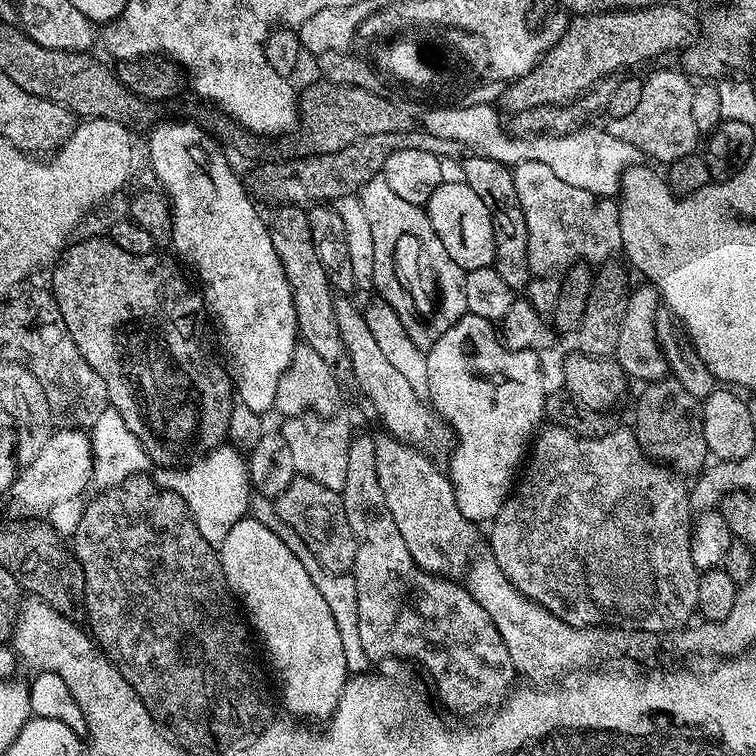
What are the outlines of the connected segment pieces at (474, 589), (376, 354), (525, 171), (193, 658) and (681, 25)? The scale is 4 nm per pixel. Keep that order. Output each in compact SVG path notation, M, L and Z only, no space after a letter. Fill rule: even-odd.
M477 555L469 563L466 573L466 587L482 610L490 614L490 622L502 634L502 642L506 642L506 650L510 650L510 658L514 662L517 673L524 676L525 681L556 680L567 672L576 672L587 664L600 666L605 661L600 656L600 628L575 628L562 622L550 610L528 600L502 574L498 562L492 555Z
M340 298L336 301L338 334L342 334L344 349L348 351L348 367L351 375L356 375L356 384L365 398L372 403L374 411L380 415L387 431L404 444L420 449L433 457L447 457L454 447L454 433L448 423L436 415L431 403L419 396L406 382L406 377L382 354L378 341L374 339L374 330L366 326L366 318L359 307L355 308L350 299Z
M522 162L512 168L514 190L518 190L518 202L526 218L526 238L528 239L528 265L532 276L563 274L573 264L585 263L599 266L611 261L615 252L622 249L622 226L620 225L620 205L611 196L596 196L587 190L578 190L567 182L562 182L542 162Z
M137 474L116 485L115 488L105 488L97 491L96 497L84 508L80 521L76 524L76 537L70 540L70 547L75 552L78 562L84 571L84 603L83 611L88 611L90 635L101 648L108 659L123 672L126 682L136 691L136 696L146 705L148 712L156 719L183 747L189 750L195 748L220 748L231 740L243 741L251 737L254 730L265 727L264 720L264 684L260 681L260 668L256 665L256 652L248 641L250 628L234 599L234 593L229 588L220 553L198 530L196 520L184 501L183 495L176 492L159 492L155 484L147 480L147 475Z
M657 2L654 6L649 8L619 8L613 12L594 12L591 14L580 14L575 18L567 21L567 32L552 48L548 49L543 54L543 59L540 59L532 70L524 77L519 77L517 80L512 81L503 89L502 92L502 108L505 113L513 114L518 111L533 109L536 106L568 106L573 102L578 101L580 97L585 94L591 93L601 82L607 81L615 72L620 72L623 68L632 68L635 64L644 64L647 60L656 60L659 56L667 57L676 48L676 44L681 44L684 40L687 40L687 35L691 32L691 22L689 19L685 19L685 16L681 15L681 11L675 11L672 2Z

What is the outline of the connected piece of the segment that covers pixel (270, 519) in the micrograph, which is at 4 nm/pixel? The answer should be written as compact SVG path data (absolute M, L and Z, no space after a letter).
M259 494L253 495L250 501L250 516L251 519L262 522L262 526L266 526L266 530L279 532L282 542L286 542L286 546L290 546L290 550L294 550L298 562L302 562L302 566L306 566L314 586L318 586L326 606L330 606L330 614L334 614L334 623L338 625L338 634L342 637L342 650L346 653L346 666L349 673L359 674L369 671L370 661L362 650L362 637L358 634L358 594L356 593L356 583L351 574L331 572L323 568L318 562L318 558L314 558L310 554L306 542L302 542L302 538L298 538L298 534L294 534L289 528L282 527L278 510L270 498Z

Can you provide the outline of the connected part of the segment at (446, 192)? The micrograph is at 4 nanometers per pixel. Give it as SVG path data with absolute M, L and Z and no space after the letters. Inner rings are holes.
M449 179L440 184L430 194L426 205L426 211L430 218L430 226L434 226L434 234L442 238L442 246L466 270L478 270L479 268L493 267L496 259L494 250L494 222L490 210L482 203L482 198L470 190L470 186L459 179Z

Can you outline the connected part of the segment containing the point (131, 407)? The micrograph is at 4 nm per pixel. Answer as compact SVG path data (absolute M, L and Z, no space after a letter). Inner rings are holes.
M110 238L84 240L81 244L75 244L73 243L59 257L58 263L51 269L53 272L50 291L56 297L58 310L62 310L62 318L66 322L66 330L70 330L70 338L74 338L80 356L95 370L98 378L102 378L109 405L115 408L118 414L122 414L122 422L126 422L126 426L130 426L130 434L134 434L134 438L138 438L138 442L144 447L145 457L151 463L153 460L154 463L161 464L164 468L176 468L179 464L191 465L197 458L203 458L209 452L221 447L229 439L228 427L230 426L230 414L234 407L234 385L221 357L219 360L212 353L212 344L208 341L210 317L203 295L197 289L195 292L188 285L187 278L180 273L181 265L175 259L167 260L166 257L159 256L159 254L150 256L130 254L129 251L122 250L122 246L118 246Z

